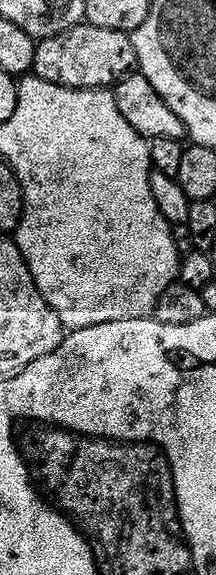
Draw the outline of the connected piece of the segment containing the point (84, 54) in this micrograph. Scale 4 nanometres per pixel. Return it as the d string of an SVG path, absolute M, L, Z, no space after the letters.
M84 22L65 33L44 39L36 46L33 75L53 85L97 91L114 88L119 80L126 79L136 67L135 45L128 32L101 29Z

